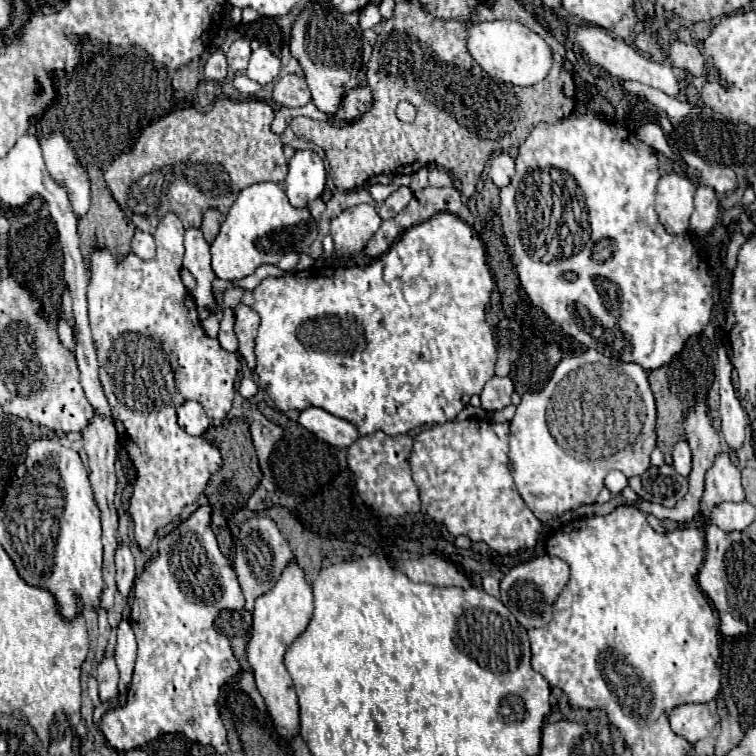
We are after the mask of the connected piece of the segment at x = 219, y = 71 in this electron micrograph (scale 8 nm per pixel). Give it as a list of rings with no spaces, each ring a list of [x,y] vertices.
[[[214,50],[210,54],[210,58],[204,64],[204,74],[206,74],[206,78],[216,80],[216,82],[224,80],[224,76],[226,76],[226,54],[224,54],[224,50]]]

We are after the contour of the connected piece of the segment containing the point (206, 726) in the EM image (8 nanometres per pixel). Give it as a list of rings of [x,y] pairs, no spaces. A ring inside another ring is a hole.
[[[202,506],[198,508],[188,520],[184,520],[172,534],[168,534],[166,538],[160,540],[160,550],[158,550],[158,558],[148,562],[148,566],[144,568],[142,576],[136,580],[134,584],[134,598],[132,598],[132,614],[130,614],[130,624],[132,624],[132,630],[136,634],[136,642],[138,642],[138,658],[136,658],[136,668],[134,668],[134,676],[132,676],[132,682],[130,682],[130,690],[128,690],[128,696],[126,696],[126,706],[122,708],[116,708],[114,712],[106,712],[102,716],[102,732],[108,740],[108,744],[114,748],[114,750],[122,750],[122,752],[128,752],[128,750],[134,750],[154,738],[158,738],[160,734],[168,734],[168,732],[180,732],[184,734],[186,738],[198,742],[198,744],[204,744],[204,746],[212,746],[218,754],[224,754],[228,752],[228,742],[226,742],[226,728],[220,720],[220,712],[218,712],[218,696],[220,696],[220,688],[240,670],[240,664],[238,660],[234,658],[232,654],[232,648],[230,648],[230,640],[220,634],[216,628],[214,628],[214,620],[216,616],[220,614],[220,610],[224,608],[244,608],[244,596],[242,596],[242,590],[238,586],[238,578],[234,574],[234,570],[228,566],[228,560],[222,556],[220,548],[218,548],[218,542],[216,542],[216,536],[210,528],[210,514],[212,514],[212,508],[210,506]]]

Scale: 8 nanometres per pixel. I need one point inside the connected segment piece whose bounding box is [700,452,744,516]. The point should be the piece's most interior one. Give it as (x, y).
(722, 484)

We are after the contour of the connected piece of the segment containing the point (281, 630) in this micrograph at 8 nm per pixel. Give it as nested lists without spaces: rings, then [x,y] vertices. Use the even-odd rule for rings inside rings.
[[[290,560],[290,564],[284,568],[274,588],[258,596],[258,600],[254,602],[254,610],[252,610],[252,618],[254,618],[252,638],[246,648],[248,662],[252,666],[258,692],[262,694],[278,732],[286,738],[298,734],[298,700],[296,700],[292,678],[288,670],[284,668],[282,658],[284,658],[286,648],[294,642],[294,638],[300,636],[304,628],[308,626],[310,616],[312,616],[312,602],[314,602],[312,588],[304,578],[302,568],[298,566],[296,560]]]

